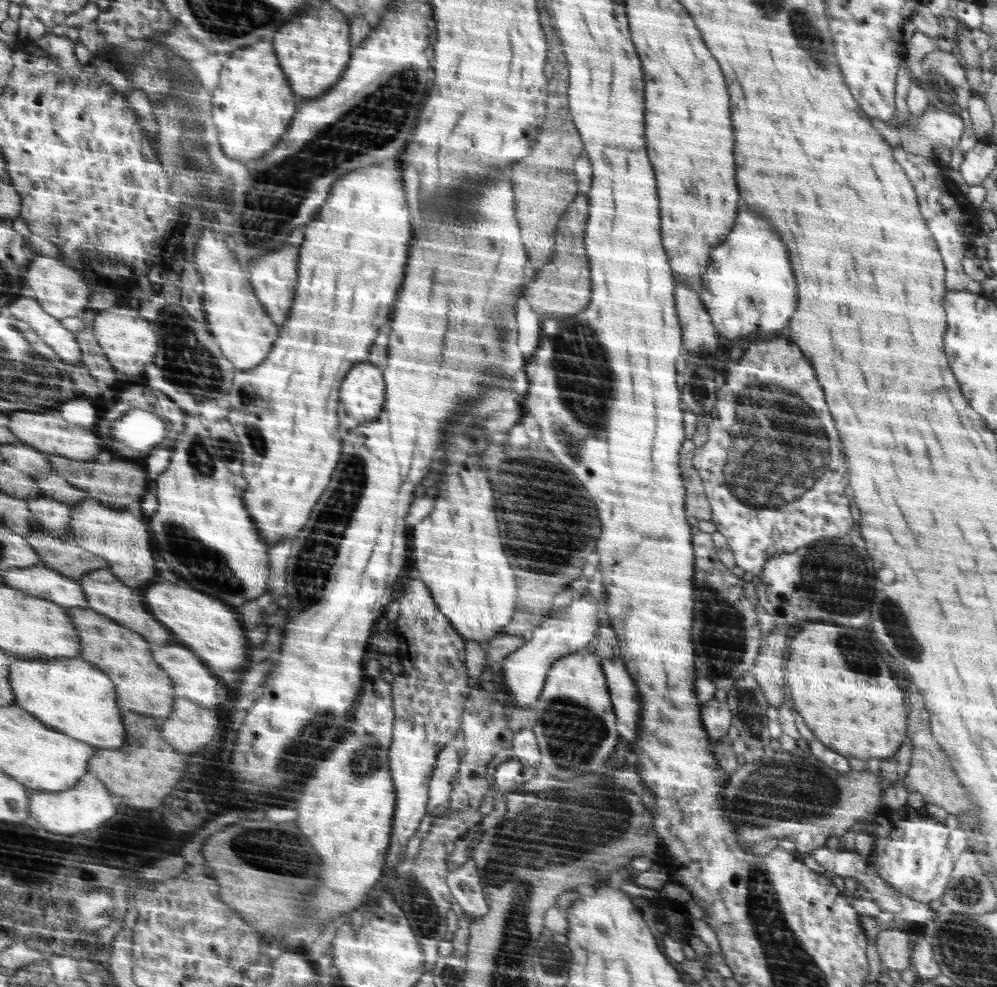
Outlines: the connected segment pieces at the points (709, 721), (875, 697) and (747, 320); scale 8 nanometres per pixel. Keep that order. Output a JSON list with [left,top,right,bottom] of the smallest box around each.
[[700,696,732,745],[784,622,908,760],[700,208,796,339]]

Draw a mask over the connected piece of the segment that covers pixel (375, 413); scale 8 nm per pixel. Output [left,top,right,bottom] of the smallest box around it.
[342,362,384,424]

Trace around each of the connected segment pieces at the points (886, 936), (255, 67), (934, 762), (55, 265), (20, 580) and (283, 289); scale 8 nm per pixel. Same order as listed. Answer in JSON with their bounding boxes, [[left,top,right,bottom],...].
[[876,929,912,970],[213,42,296,164],[902,684,970,815],[25,255,94,319],[5,565,90,608],[248,246,301,327]]

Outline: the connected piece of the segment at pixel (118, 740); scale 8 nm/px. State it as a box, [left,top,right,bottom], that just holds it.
[10,658,129,749]

